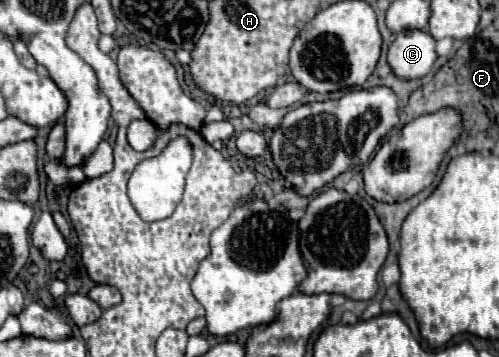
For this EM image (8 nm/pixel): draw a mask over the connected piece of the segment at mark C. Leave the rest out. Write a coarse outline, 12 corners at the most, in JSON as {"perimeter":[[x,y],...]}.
{"perimeter":[[426,31],[398,33],[388,65],[398,79],[420,79],[436,61]]}

